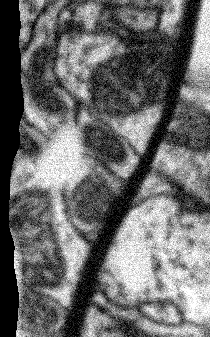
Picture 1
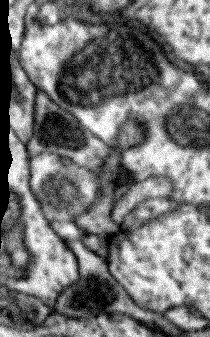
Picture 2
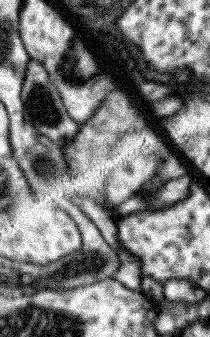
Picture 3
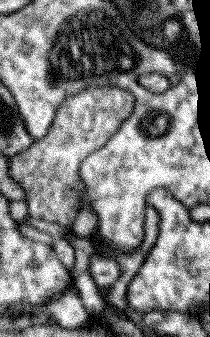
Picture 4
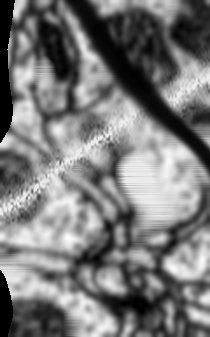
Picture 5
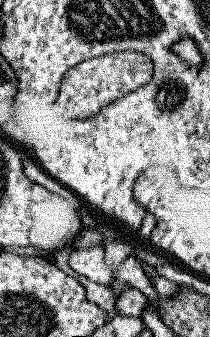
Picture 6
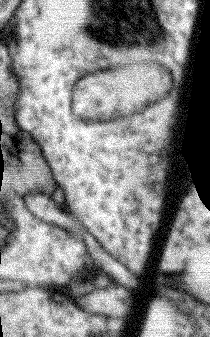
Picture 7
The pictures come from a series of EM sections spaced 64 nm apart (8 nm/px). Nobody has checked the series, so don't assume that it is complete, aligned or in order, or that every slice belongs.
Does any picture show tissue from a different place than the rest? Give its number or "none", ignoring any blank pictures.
none

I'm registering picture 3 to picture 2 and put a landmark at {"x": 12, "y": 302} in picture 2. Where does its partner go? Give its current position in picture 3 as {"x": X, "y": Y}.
{"x": 1, "y": 267}

